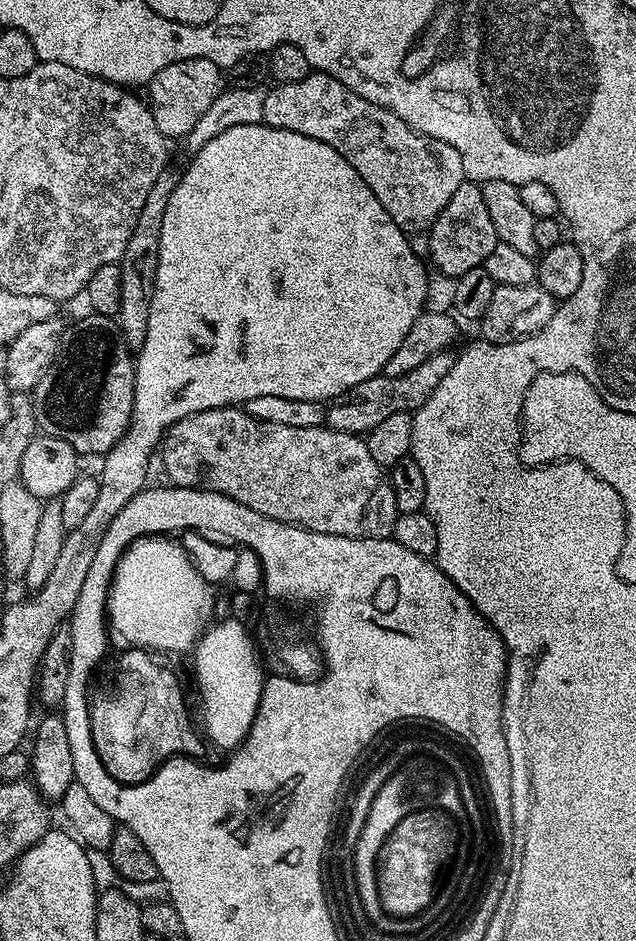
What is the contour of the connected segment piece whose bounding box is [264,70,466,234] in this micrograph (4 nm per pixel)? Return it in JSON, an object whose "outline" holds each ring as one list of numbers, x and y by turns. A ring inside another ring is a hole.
{"outline":[[313,70,298,82,269,87,267,93,264,123,334,146,358,170,362,182,374,190,374,198,406,234,431,228,442,206,454,198,454,190,465,183,462,154,454,146,414,130,395,110,370,102,325,72]]}

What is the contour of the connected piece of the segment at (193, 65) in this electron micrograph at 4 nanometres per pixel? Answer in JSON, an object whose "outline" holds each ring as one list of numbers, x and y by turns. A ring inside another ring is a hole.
{"outline":[[202,58,174,62,170,66,162,66,162,70,154,74,154,78,146,85,146,103,152,109,154,122,165,138,184,138,190,130,194,130,198,118,206,114,214,98,218,98,225,87,226,81,220,76,223,76,222,69,214,62]]}

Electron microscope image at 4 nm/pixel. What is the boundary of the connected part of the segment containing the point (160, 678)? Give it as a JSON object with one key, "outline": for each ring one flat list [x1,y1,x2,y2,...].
{"outline":[[128,648,125,649,124,653,118,660,114,672,110,678,110,684,106,685,97,695,96,693,91,697,89,701,89,716,91,718,91,736,95,746,95,753,98,754,99,760,102,762,103,768,115,781,124,785,136,785,143,784,145,781,151,779,155,775,155,771,166,761,169,761,174,754,186,754,188,758,203,759,202,757,206,748,208,749,207,743,203,740,203,737,197,734,188,714,186,708,186,702,184,700,184,694,177,678,162,665,158,664,145,649,141,648]]}

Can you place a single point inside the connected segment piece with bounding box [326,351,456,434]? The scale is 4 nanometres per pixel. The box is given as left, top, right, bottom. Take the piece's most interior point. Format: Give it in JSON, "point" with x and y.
{"point":[359,409]}

